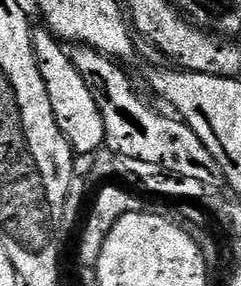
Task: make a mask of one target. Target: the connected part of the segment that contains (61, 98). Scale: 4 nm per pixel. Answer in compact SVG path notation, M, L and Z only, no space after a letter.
M37 29L34 34L34 45L40 71L44 76L44 83L48 88L48 95L51 98L61 132L68 138L68 142L77 155L92 153L95 155L106 142L104 112L97 91L85 78L83 72L72 62L71 53L60 47L63 45L51 30Z

